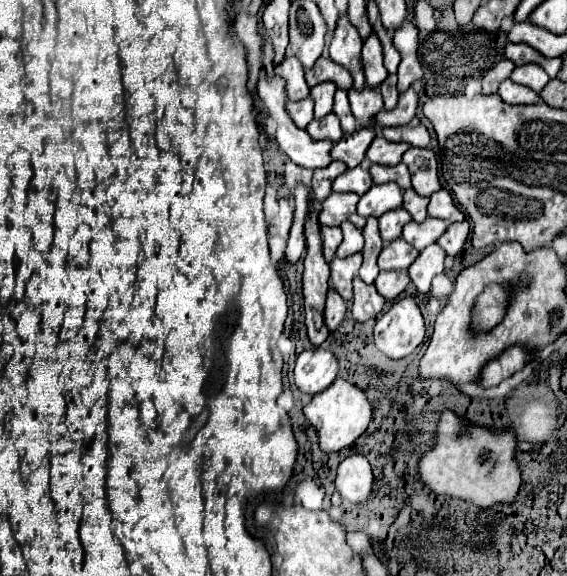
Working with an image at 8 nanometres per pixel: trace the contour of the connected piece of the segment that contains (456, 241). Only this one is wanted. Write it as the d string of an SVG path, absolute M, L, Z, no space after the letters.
M461 221L461 223L451 223L447 227L447 231L437 239L437 245L447 253L447 255L457 255L465 241L469 237L469 223Z

